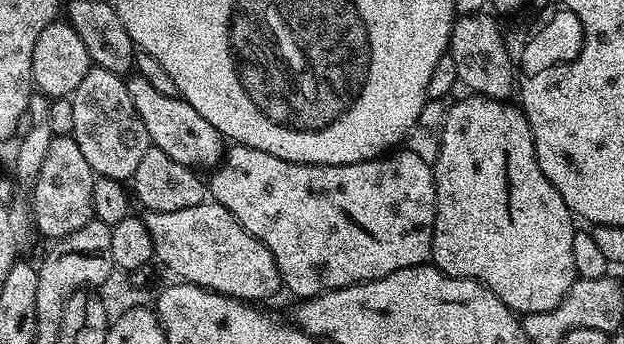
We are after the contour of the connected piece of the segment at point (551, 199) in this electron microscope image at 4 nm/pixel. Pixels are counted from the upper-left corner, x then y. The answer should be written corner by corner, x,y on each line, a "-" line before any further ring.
469,93
466,96
466,99
459,100
457,104
454,102
450,106
441,134
439,157
437,162
432,164
433,180
437,190
437,216
433,224
432,262
444,275
454,275
460,279
473,279
475,282
483,284
487,289
491,289
491,293
495,293
495,297
499,297
499,301
503,301
503,305
507,305
518,316
547,313
551,309
555,309
555,305
559,305
559,301
563,301
567,289
571,289
571,285
577,279
575,257
571,257
575,216
563,201
563,197
559,197
555,185
551,185
551,181
547,181
543,169
539,169
531,125
520,106
513,104
512,107
512,102
489,99
486,95

